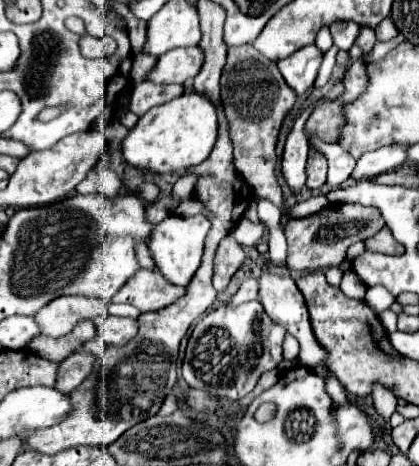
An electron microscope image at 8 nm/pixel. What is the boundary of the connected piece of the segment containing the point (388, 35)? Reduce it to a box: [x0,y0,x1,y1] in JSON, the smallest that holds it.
[375,18,399,40]

